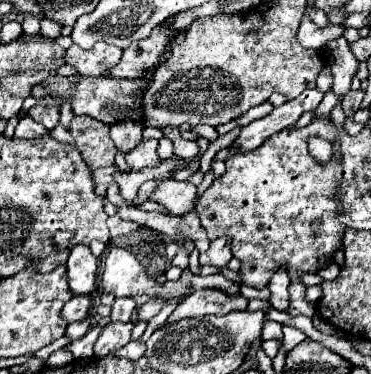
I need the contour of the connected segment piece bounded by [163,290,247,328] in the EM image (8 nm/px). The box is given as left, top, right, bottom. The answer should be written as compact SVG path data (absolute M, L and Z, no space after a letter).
M199 290L193 292L191 296L187 296L177 308L175 312L167 318L165 326L179 322L181 318L193 318L193 316L225 316L229 312L237 312L237 310L245 310L247 308L247 300L243 296L235 296L229 298L219 290Z

